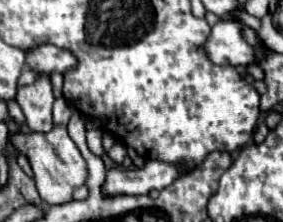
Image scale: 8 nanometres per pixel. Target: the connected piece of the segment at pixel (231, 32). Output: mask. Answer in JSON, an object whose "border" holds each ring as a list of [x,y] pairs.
{"border":[[[219,21],[211,27],[205,41],[207,57],[217,65],[251,65],[255,63],[255,51],[241,37],[241,25],[233,21]]]}

